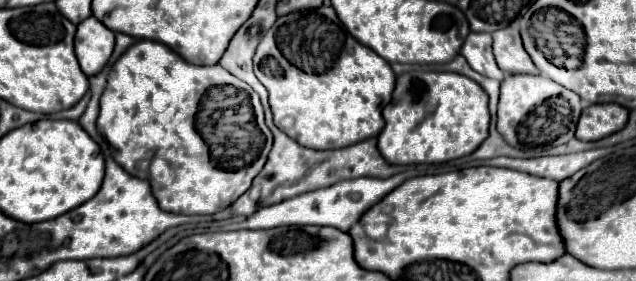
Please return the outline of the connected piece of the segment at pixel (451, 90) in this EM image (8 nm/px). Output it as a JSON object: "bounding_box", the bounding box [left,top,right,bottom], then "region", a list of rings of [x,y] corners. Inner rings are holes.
{"bounding_box":[378,70,490,164],"region":[[[410,70],[396,80],[396,90],[392,100],[382,110],[386,126],[378,136],[378,150],[392,164],[438,164],[454,158],[462,158],[472,154],[488,136],[490,114],[488,114],[488,98],[486,92],[470,78],[462,78],[462,74],[454,72],[426,72],[426,70]]]}

